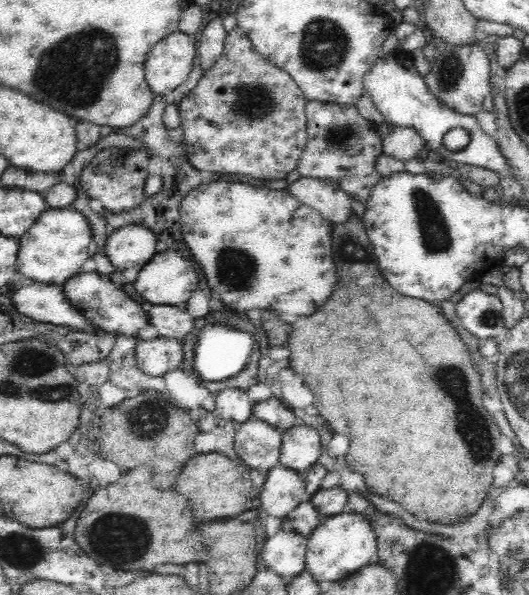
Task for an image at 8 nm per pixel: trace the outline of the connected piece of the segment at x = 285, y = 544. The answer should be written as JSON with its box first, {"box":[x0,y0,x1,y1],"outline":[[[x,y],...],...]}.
{"box":[259,530,307,576],"outline":[[[278,530],[259,550],[261,560],[278,576],[293,576],[305,570],[307,538],[293,531]]]}

